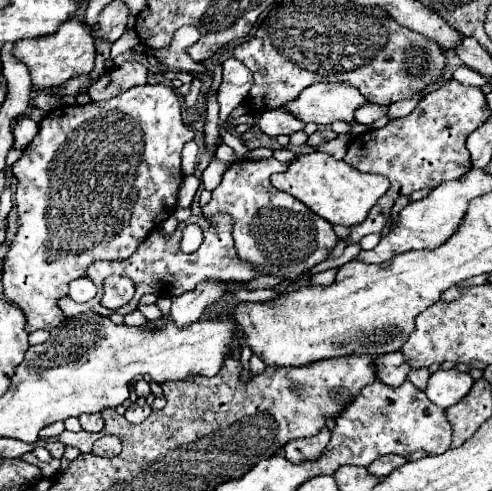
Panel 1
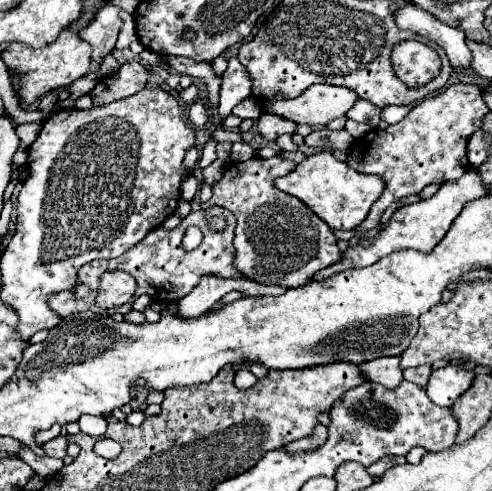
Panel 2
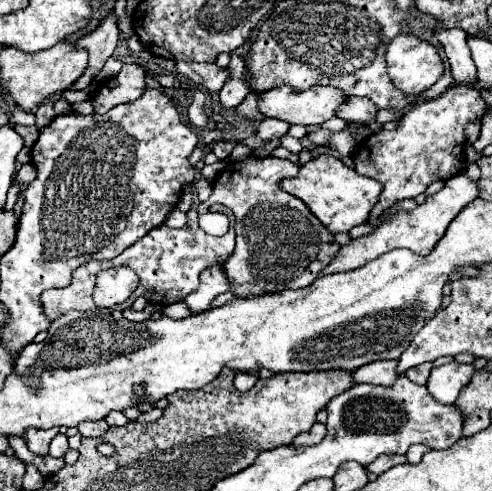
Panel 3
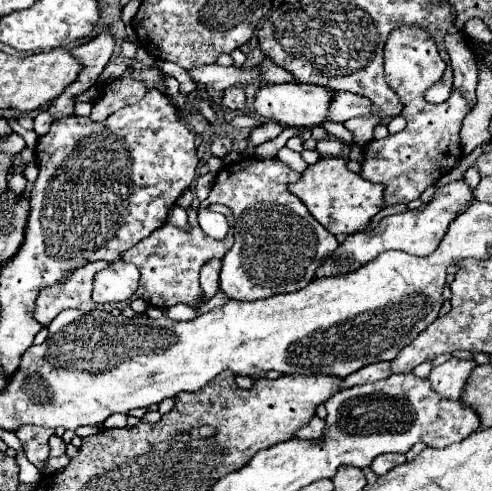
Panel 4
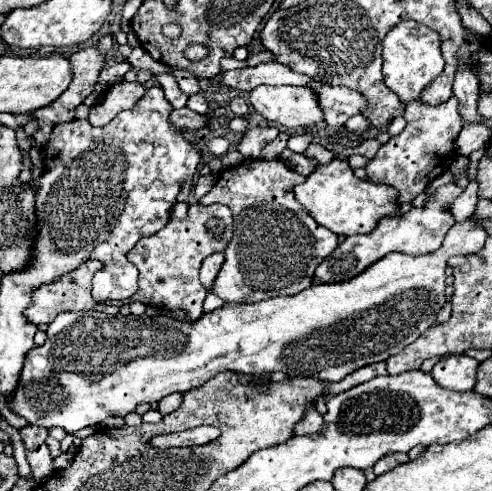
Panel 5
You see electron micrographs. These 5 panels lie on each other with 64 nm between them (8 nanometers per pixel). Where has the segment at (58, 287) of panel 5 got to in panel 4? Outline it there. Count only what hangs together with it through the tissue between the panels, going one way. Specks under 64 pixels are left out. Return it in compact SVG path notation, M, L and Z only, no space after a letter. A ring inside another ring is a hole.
M105 261L88 262L86 266L72 272L66 282L60 282L52 288L42 288L36 298L34 318L42 326L48 326L66 308L76 308L82 312L94 310L94 302L90 298L92 278L96 272L107 267Z

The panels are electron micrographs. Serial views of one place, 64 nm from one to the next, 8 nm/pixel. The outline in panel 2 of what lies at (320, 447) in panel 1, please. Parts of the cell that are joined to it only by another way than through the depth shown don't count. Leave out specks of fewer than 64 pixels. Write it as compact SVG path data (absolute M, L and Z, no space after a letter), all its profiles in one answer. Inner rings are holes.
M316 424L316 430L306 436L306 438L300 438L300 440L294 440L292 444L286 446L288 452L300 452L300 450L312 450L312 448L318 448L320 444L324 444L324 440L328 438L326 434L326 426L322 424Z

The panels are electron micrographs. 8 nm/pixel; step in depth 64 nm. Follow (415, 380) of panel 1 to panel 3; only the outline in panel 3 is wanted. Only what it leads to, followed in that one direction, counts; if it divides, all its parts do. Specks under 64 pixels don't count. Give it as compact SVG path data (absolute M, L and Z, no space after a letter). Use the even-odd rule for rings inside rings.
M426 362L426 364L420 364L420 366L416 366L416 368L410 368L410 370L406 372L406 376L408 376L412 382L416 382L416 384L426 384L426 380L428 380L428 376L430 376L430 370L432 370L432 364Z

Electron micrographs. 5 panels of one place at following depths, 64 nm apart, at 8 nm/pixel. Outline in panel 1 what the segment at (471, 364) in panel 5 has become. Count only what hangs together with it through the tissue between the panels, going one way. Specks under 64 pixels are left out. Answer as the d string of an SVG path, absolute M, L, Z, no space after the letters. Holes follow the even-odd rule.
M440 368L430 376L430 382L426 386L426 396L440 408L450 408L452 404L458 404L460 398L464 398L474 384L474 378L468 372L450 368Z

